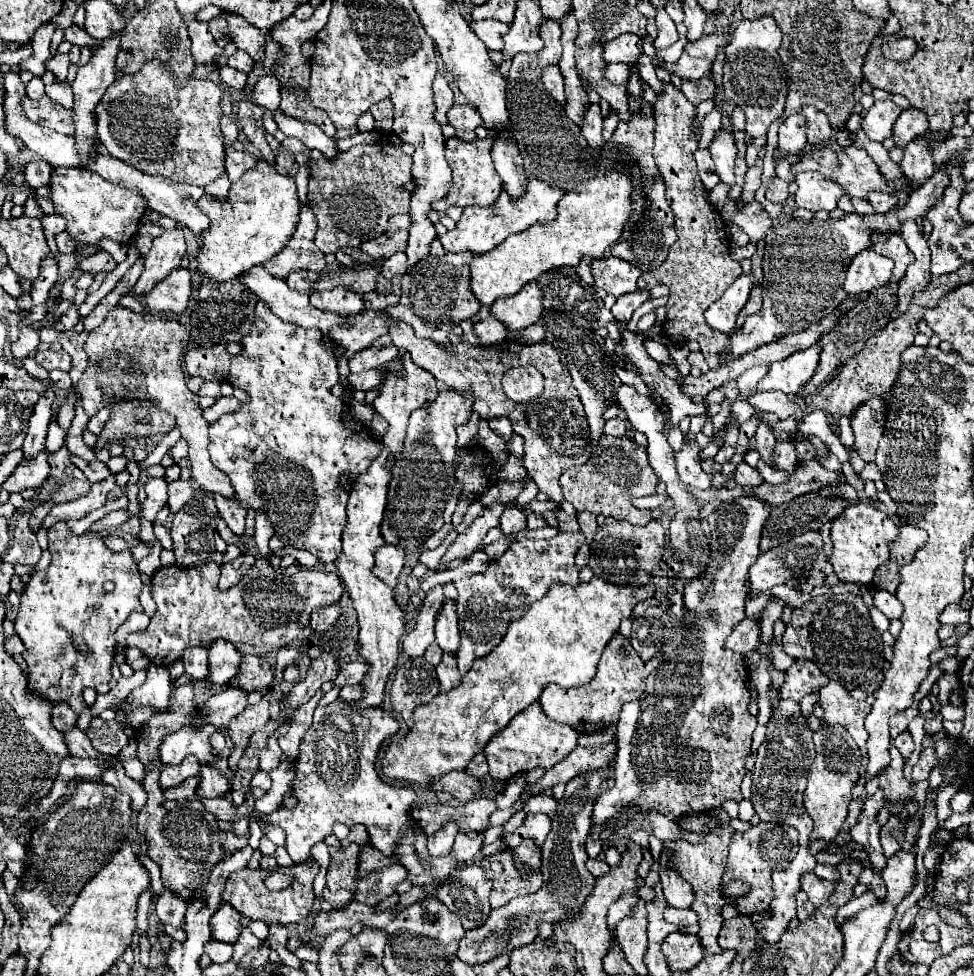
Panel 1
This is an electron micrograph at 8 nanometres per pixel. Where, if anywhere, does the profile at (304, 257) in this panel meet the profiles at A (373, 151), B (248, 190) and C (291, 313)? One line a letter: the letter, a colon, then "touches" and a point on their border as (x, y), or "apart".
A: touches (316, 229)
B: touches (289, 237)
C: touches (272, 274)

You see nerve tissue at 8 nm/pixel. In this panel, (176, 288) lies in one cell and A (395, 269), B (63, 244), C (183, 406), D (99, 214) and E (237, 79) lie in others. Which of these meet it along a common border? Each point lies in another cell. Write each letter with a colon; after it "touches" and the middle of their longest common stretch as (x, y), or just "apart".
A: apart
B: apart
C: touches (156, 311)
D: apart
E: apart

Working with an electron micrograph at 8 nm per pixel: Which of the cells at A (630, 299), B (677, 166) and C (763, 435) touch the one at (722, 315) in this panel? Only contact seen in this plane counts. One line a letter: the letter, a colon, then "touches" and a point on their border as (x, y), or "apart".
A: apart
B: touches (711, 303)
C: apart

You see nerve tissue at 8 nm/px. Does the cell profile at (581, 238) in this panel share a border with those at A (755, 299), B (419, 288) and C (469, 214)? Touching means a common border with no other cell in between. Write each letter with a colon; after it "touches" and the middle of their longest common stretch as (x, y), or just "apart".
A: apart
B: touches (470, 282)
C: touches (527, 228)

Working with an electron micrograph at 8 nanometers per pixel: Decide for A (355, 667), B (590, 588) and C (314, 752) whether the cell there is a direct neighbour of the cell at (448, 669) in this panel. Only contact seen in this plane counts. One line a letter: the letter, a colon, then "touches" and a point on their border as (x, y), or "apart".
A: apart
B: touches (453, 688)
C: apart

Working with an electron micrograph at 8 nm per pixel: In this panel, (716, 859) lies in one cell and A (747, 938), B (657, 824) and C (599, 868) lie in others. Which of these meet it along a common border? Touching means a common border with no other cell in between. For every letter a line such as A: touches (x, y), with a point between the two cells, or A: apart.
A: touches (717, 936)
B: touches (678, 826)
C: apart

